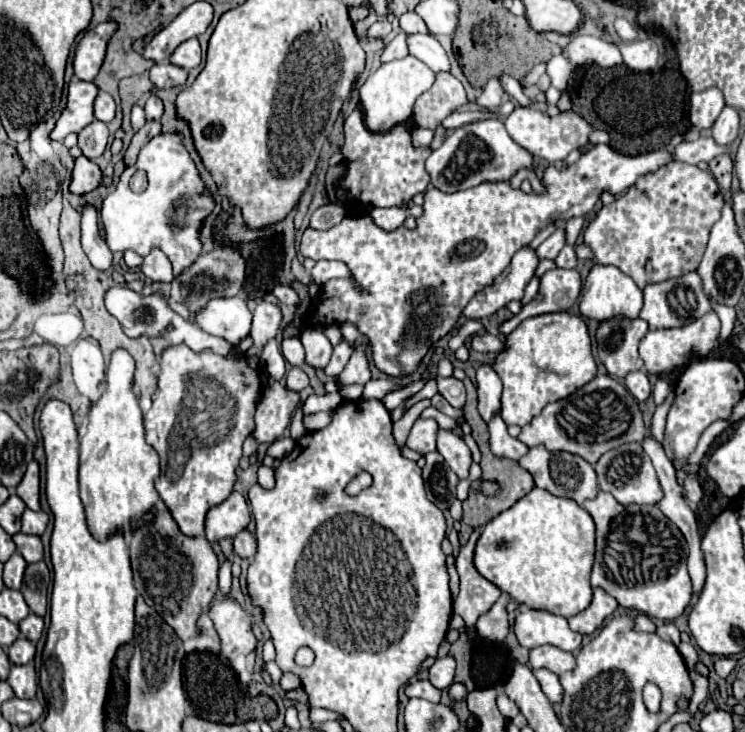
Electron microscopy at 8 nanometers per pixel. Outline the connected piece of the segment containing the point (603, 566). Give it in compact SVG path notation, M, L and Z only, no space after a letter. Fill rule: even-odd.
M598 491L598 495L582 505L596 523L596 563L592 569L592 587L606 589L622 607L638 609L652 619L672 621L680 617L690 603L692 583L688 577L688 543L678 527L666 519L658 505L622 505L610 493Z

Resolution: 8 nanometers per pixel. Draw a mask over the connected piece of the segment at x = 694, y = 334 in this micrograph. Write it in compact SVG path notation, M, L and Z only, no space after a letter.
M708 311L706 315L702 315L702 319L696 319L694 323L688 323L686 327L648 331L644 339L640 341L640 357L644 359L644 369L648 373L658 375L658 373L682 367L690 357L706 355L712 349L718 333L720 333L720 319L716 311Z

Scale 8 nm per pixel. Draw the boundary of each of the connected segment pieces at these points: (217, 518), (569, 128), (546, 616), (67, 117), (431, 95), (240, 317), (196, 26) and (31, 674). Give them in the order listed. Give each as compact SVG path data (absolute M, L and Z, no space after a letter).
M232 491L232 495L230 495L226 501L222 501L220 505L214 505L214 507L208 511L208 515L206 515L206 527L204 527L204 529L206 529L206 539L208 539L208 541L220 541L220 539L224 539L224 537L234 537L234 535L238 535L242 529L246 529L248 523L250 523L248 503L246 503L246 499L244 499L242 493Z
M516 105L516 109L506 117L504 127L508 131L508 135L522 145L524 149L528 149L532 155L546 159L548 163L560 163L566 159L566 155L572 149L580 149L588 143L590 133L594 131L594 127L590 123L586 123L578 113L574 111L566 111L566 113L558 113L554 117L550 117L548 113L534 109L534 107L520 107Z
M524 607L516 617L514 633L520 645L528 649L540 645L556 645L564 651L576 651L582 643L582 635L570 629L566 617L528 607Z
M72 77L68 85L68 103L66 109L62 111L60 119L56 121L56 127L50 133L50 139L54 141L64 141L66 135L70 133L80 133L88 123L94 121L94 111L92 103L96 99L98 87L94 83L80 81Z
M438 73L436 83L416 99L412 121L416 127L436 129L442 119L466 103L466 91L452 73Z
M242 295L218 297L210 299L202 311L194 315L194 321L206 333L224 337L228 343L238 345L246 335L250 335L252 313Z
M204 1L192 3L170 25L160 29L152 37L152 41L142 51L144 59L154 63L168 59L180 43L202 35L210 23L212 23L212 7Z
M14 665L8 675L8 683L20 699L34 699L38 691L36 671L32 665Z

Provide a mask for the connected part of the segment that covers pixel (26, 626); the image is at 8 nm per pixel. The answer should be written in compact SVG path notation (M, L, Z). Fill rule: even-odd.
M30 613L26 619L22 619L22 621L18 623L18 627L20 627L20 633L22 633L26 639L30 639L32 643L36 643L36 641L40 639L40 635L42 635L44 621L42 621L42 617Z

